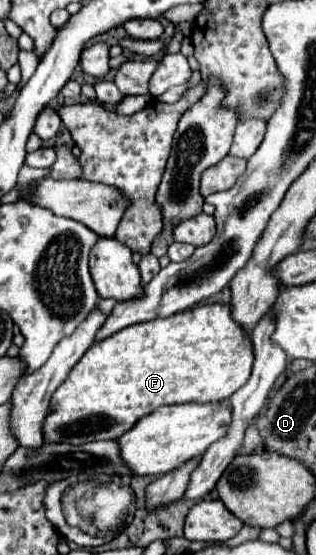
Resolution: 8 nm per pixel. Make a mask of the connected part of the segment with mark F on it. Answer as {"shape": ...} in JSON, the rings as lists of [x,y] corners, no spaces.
{"shape":[[[198,305],[166,319],[136,323],[108,339],[96,341],[72,367],[70,377],[66,377],[50,399],[50,409],[42,425],[44,441],[82,445],[98,439],[118,439],[118,435],[130,431],[138,419],[150,415],[160,405],[226,401],[250,379],[252,359],[252,345],[246,347],[246,343],[242,343],[242,331],[238,331],[238,323],[230,319],[228,305]]]}

